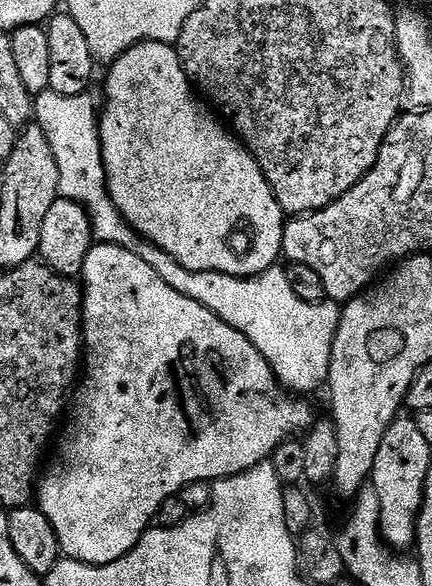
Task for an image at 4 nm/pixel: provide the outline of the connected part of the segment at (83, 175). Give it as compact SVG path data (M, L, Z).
M49 90L34 96L34 120L42 128L56 154L56 170L60 170L59 197L86 207L90 215L94 239L100 244L115 244L148 262L172 290L198 300L212 310L228 326L244 334L260 350L270 364L274 377L283 388L294 394L314 392L330 378L330 359L338 323L342 317L339 305L327 298L320 304L296 298L288 283L286 269L275 266L258 276L229 276L219 272L193 272L176 262L172 254L164 254L152 242L142 239L122 217L116 202L110 197L104 154L98 133L100 108L94 105L93 95L69 96Z

